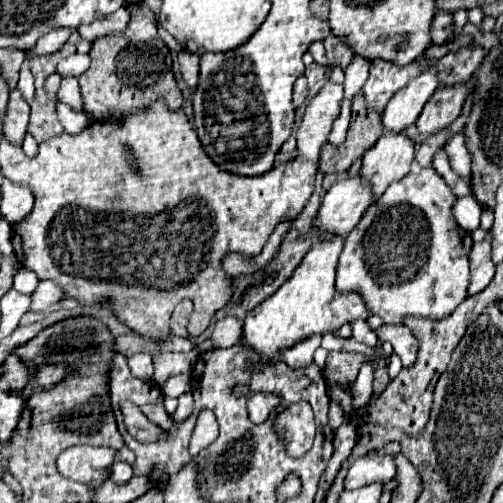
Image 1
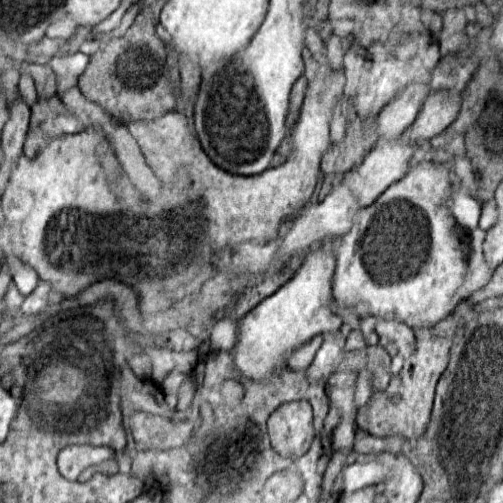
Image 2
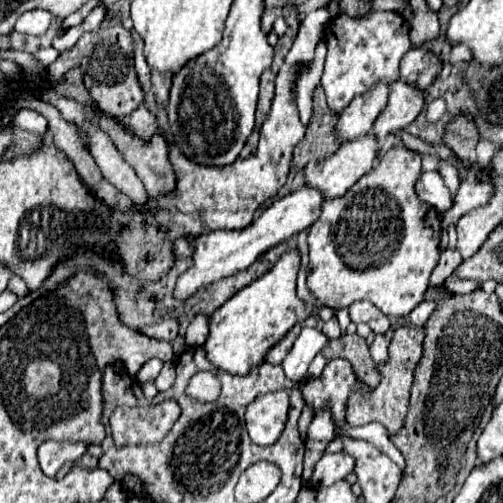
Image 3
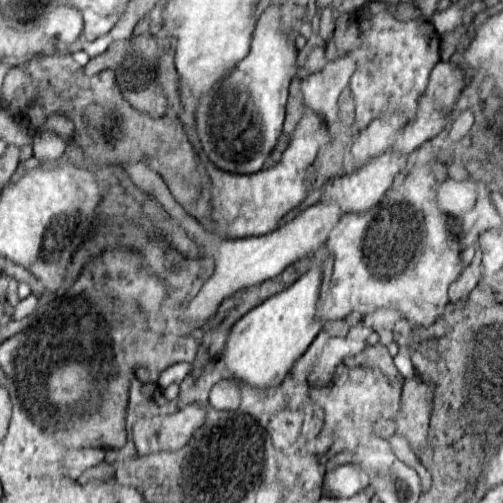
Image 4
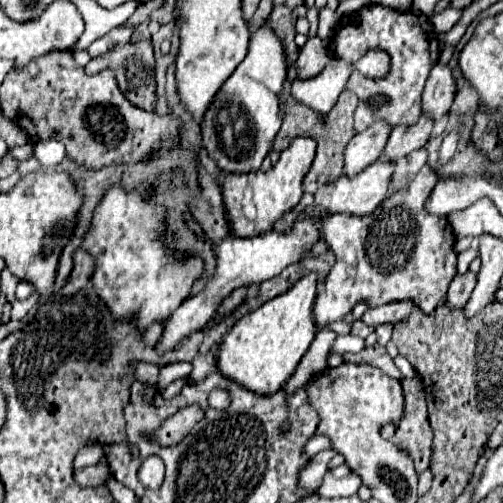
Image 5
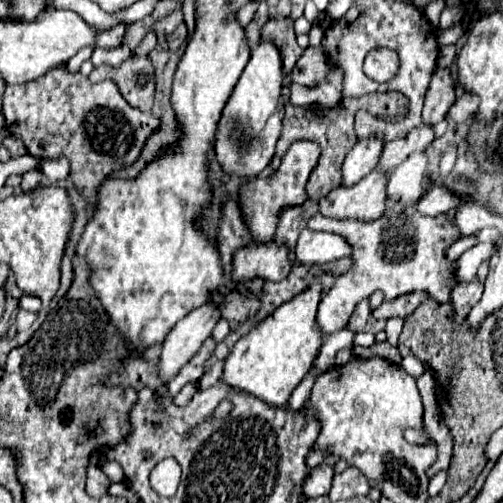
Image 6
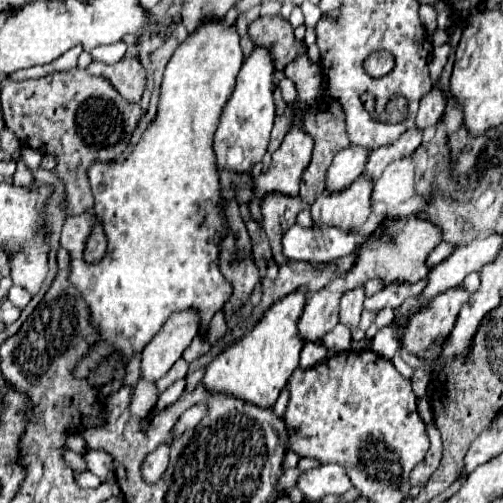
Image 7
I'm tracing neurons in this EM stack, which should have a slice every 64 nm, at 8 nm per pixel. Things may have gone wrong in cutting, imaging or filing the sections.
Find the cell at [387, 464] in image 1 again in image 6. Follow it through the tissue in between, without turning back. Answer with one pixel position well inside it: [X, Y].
[345, 485]

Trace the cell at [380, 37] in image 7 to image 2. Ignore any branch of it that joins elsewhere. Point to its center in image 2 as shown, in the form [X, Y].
[384, 76]

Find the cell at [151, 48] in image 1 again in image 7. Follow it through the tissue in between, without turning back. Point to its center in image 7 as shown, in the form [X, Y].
[127, 77]

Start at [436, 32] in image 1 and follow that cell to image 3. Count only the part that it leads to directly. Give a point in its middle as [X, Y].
[380, 2]

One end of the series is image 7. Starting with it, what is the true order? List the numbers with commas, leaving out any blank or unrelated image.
7, 6, 5, 4, 3, 2, 1

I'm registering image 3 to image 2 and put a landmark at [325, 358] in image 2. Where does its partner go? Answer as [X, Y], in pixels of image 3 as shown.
[301, 348]

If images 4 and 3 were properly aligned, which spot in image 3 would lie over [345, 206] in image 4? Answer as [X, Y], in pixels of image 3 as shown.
[318, 196]

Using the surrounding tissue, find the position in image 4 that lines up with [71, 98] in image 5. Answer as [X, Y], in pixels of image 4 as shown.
[71, 98]

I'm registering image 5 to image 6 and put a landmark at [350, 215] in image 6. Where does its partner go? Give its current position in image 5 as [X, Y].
[343, 213]

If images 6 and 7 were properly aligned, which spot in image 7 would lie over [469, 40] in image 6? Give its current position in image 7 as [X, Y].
[466, 41]

